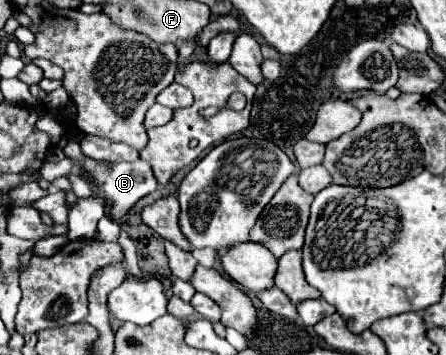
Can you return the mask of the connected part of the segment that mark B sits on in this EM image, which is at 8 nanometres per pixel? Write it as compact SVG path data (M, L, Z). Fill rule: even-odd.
M65 145L63 153L65 153L67 159L73 161L73 171L79 173L79 175L89 175L95 181L97 191L103 197L107 197L107 203L111 207L109 215L111 215L113 221L119 221L139 199L143 199L145 195L149 195L149 193L153 193L157 189L157 181L155 181L155 177L151 173L151 167L141 159L137 159L133 163L109 163L107 167L101 167L99 161L93 161L89 157L85 157L81 153L79 145Z

